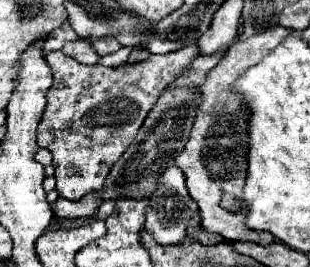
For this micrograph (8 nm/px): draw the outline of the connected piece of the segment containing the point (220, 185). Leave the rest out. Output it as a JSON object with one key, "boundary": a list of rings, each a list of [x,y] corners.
{"boundary":[[[277,25],[273,29],[267,29],[265,33],[253,35],[247,41],[239,41],[229,47],[227,55],[219,61],[215,69],[209,71],[205,83],[201,85],[203,101],[197,109],[197,119],[195,119],[191,137],[183,153],[179,153],[175,159],[175,165],[185,175],[189,195],[199,205],[201,225],[207,231],[219,233],[227,241],[253,241],[259,245],[271,245],[275,241],[273,235],[265,235],[265,233],[249,229],[245,225],[243,215],[225,211],[221,207],[221,195],[231,193],[239,197],[243,193],[245,175],[247,175],[247,155],[249,155],[249,107],[241,103],[241,95],[231,91],[231,85],[249,67],[261,63],[261,59],[269,55],[273,47],[277,47],[281,41],[285,41],[289,33],[291,33],[289,29]]]}

